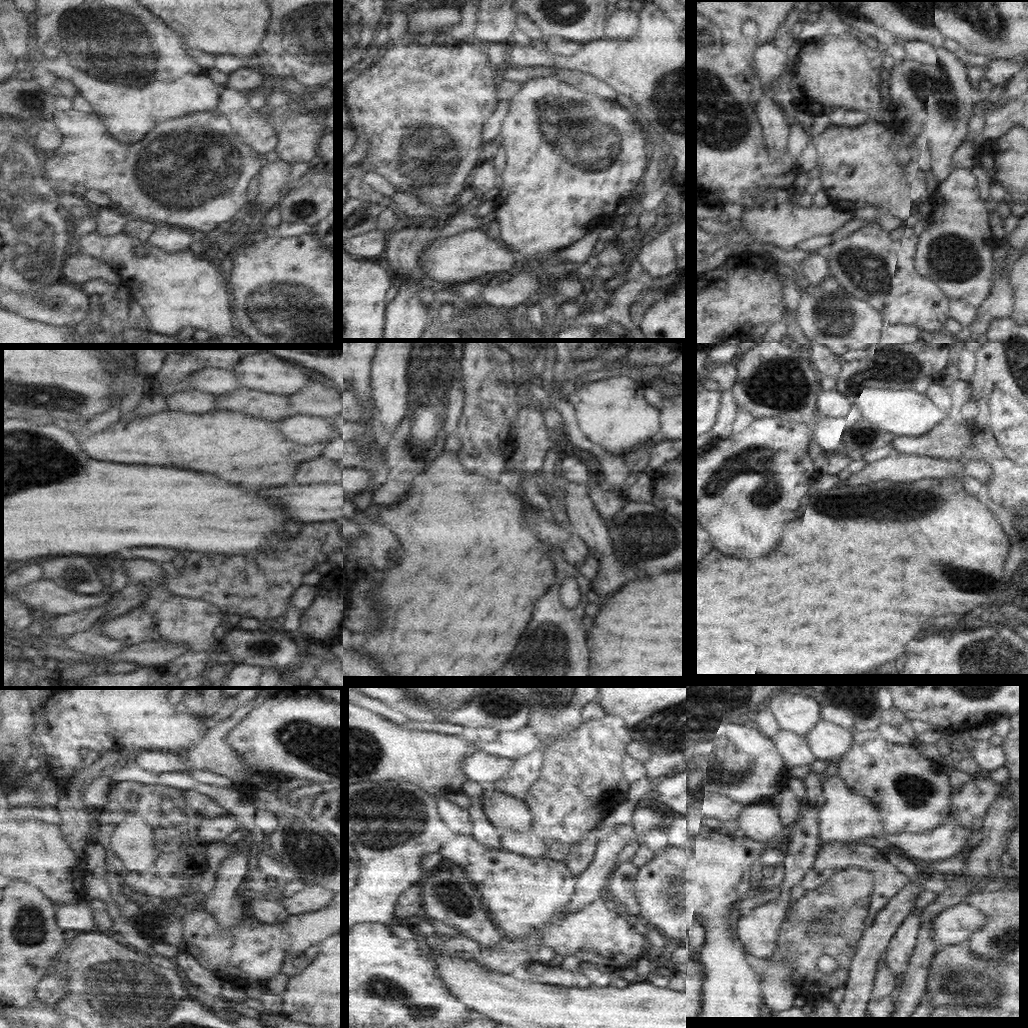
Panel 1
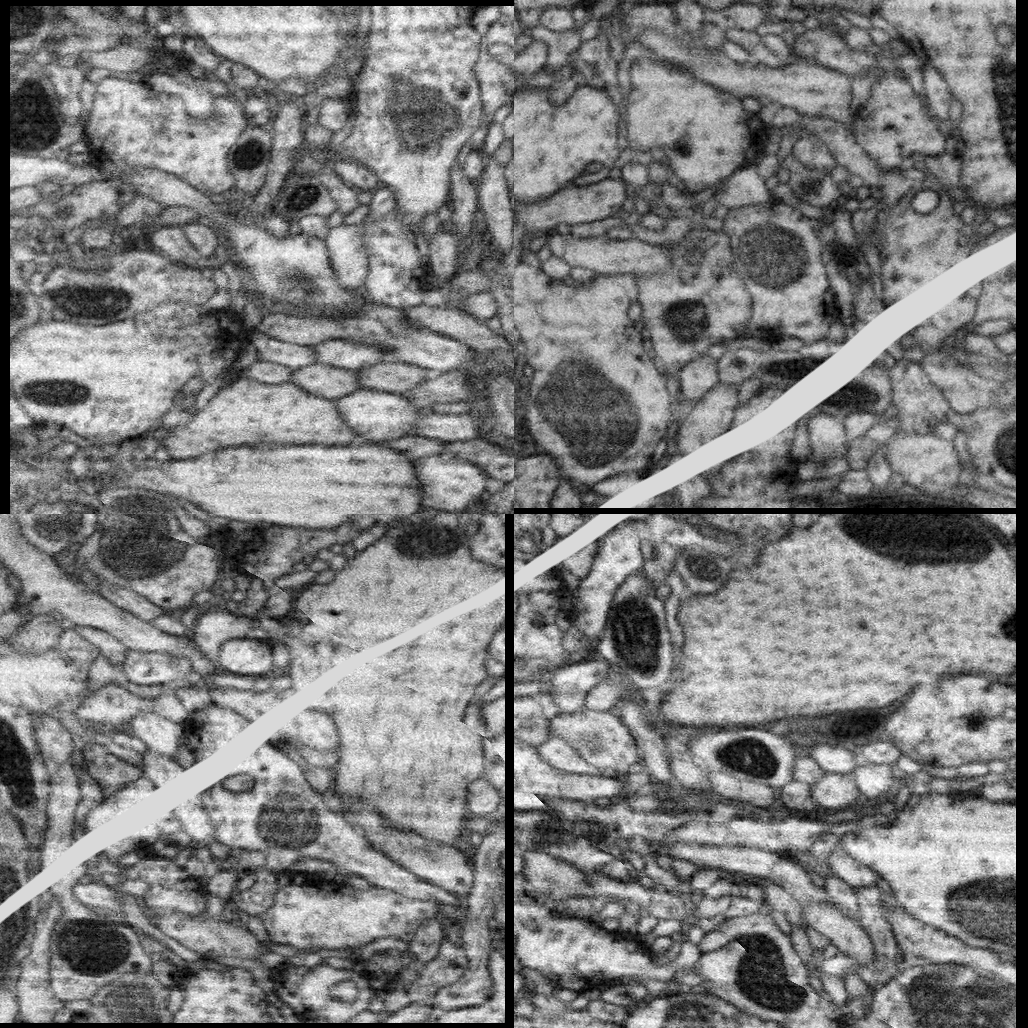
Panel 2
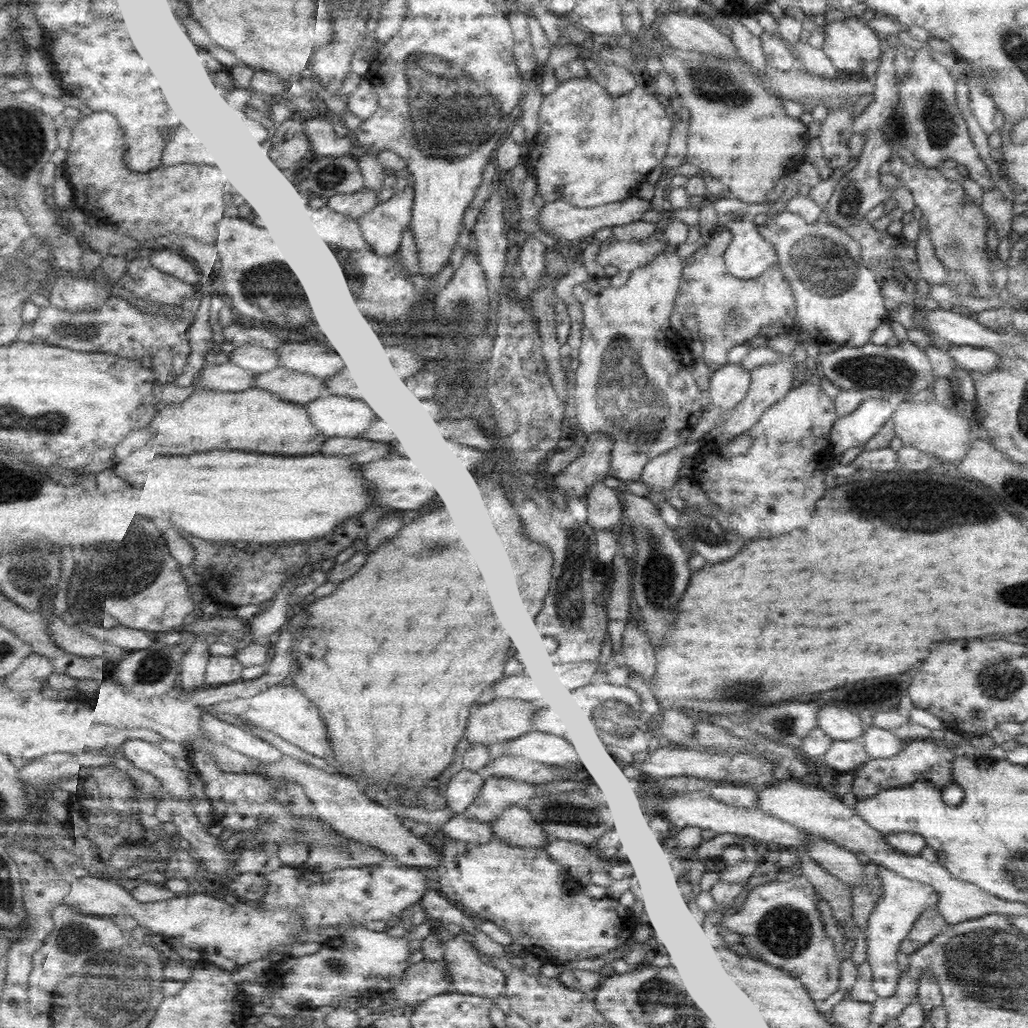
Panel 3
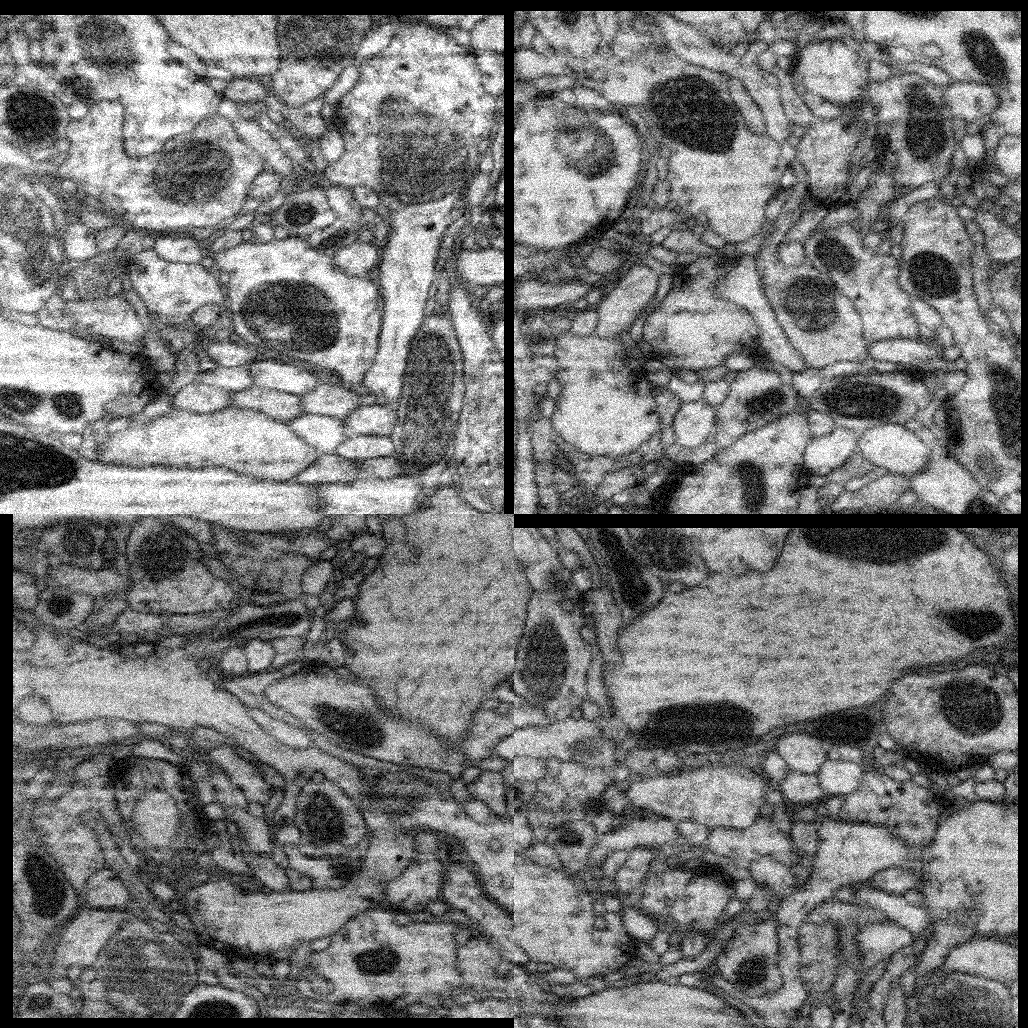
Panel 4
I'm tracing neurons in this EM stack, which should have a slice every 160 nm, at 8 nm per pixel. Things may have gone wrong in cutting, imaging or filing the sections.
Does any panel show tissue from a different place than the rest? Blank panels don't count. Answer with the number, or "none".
none

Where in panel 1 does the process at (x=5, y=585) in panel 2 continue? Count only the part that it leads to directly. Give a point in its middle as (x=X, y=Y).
(x=18, y=617)

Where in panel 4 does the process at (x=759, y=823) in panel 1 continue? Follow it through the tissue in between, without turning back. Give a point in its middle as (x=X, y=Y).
(x=781, y=879)

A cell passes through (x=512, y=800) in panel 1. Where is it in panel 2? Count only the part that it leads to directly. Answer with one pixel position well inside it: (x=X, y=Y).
(x=544, y=871)

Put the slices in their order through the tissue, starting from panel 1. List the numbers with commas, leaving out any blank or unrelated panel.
1, 4, 3, 2

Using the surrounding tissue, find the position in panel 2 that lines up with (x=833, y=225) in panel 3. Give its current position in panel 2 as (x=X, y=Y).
(x=792, y=220)

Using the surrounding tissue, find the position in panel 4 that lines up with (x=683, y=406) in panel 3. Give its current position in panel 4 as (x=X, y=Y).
(x=658, y=438)

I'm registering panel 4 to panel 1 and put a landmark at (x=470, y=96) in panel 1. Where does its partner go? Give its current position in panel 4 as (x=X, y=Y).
(x=462, y=106)

